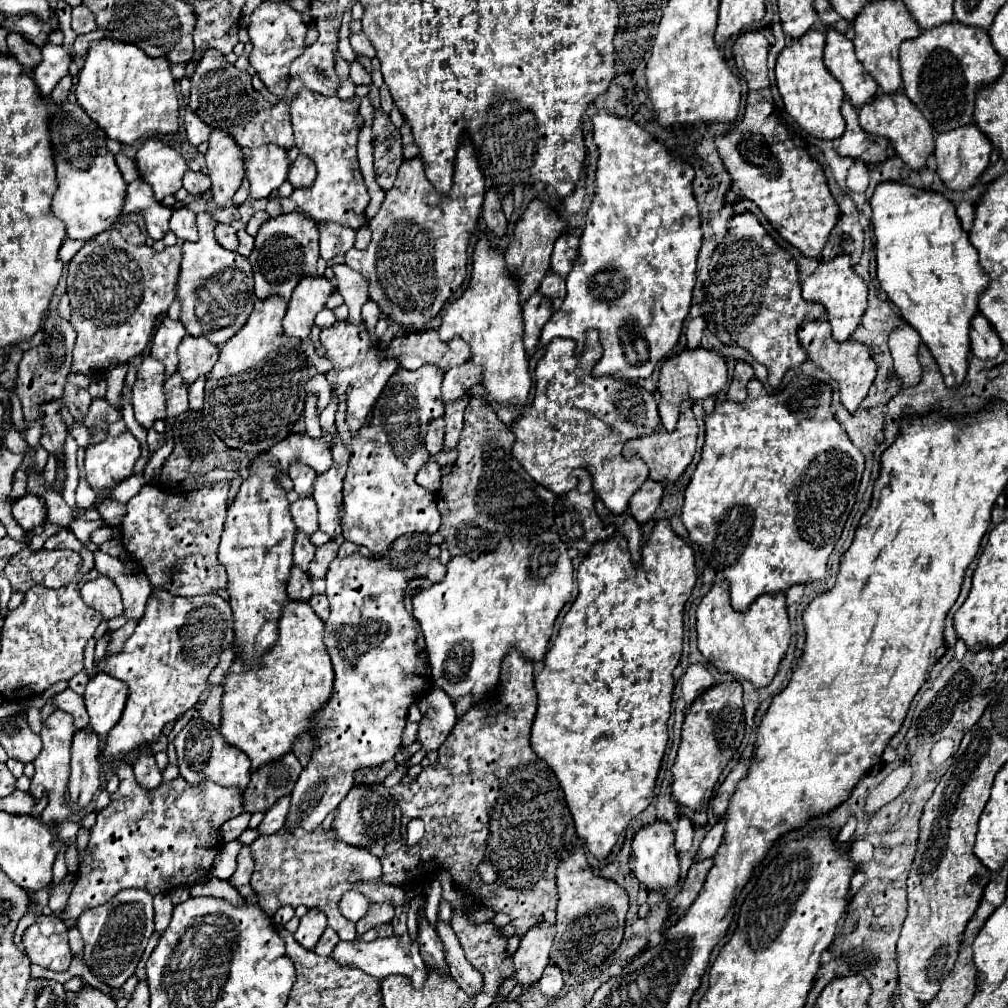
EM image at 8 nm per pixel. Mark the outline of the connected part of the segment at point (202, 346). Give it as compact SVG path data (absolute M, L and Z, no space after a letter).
M185 335L177 347L177 355L179 355L177 373L185 379L187 385L191 385L197 377L207 375L213 369L219 357L219 347L209 343L205 337Z

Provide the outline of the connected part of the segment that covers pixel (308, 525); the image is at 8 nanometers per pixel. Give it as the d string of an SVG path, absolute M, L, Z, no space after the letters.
M297 499L295 503L289 505L291 509L291 515L293 515L293 521L297 525L299 531L311 535L319 529L319 523L317 523L317 505L313 499Z

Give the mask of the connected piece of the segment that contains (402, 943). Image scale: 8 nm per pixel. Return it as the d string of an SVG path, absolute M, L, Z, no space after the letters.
M403 905L403 907L397 907L397 909L395 909L395 917L393 917L395 935L393 935L393 937L379 937L379 939L369 941L369 943L363 943L363 941L351 941L351 943L339 941L337 947L333 949L331 957L333 957L337 963L341 963L341 965L359 967L359 969L363 969L367 975L373 975L375 979L385 979L385 977L397 973L397 975L407 977L409 983L411 983L411 987L415 987L415 989L423 987L429 969L427 969L427 965L423 963L423 959L421 959L421 953L419 953L417 943L413 943L413 941L409 939L409 935L407 935L407 925L405 925L405 921L407 921L407 909L409 909L409 905Z

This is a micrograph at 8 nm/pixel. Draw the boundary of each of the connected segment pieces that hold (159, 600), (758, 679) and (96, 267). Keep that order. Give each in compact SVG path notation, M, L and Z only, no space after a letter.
M155 587L155 595L147 603L147 613L137 623L135 633L125 641L123 651L115 655L105 655L93 665L97 673L103 671L109 673L111 677L125 681L129 689L123 715L119 723L113 727L113 731L109 731L107 735L107 743L103 749L105 761L121 759L133 749L151 745L153 741L159 739L161 729L169 721L177 721L185 711L193 709L199 701L199 695L207 689L207 677L219 663L219 655L225 649L229 649L231 643L233 643L233 617L231 617L231 607L223 597L215 593L205 597L175 597Z
M717 581L697 607L697 645L701 655L735 679L749 681L755 689L767 687L787 653L791 641L785 595L761 595L747 611L737 613L729 603L727 581Z
M129 221L125 225L103 231L101 235L89 239L71 259L67 273L67 295L71 299L71 323L77 333L75 349L73 349L73 373L95 375L103 369L115 367L119 361L127 363L147 347L155 321L159 315L165 315L169 305L175 301L175 283L179 273L181 247L165 247L163 251L155 251L147 247L145 235L139 225Z

